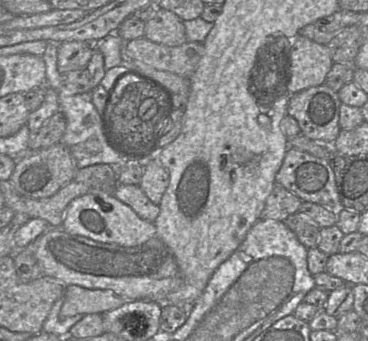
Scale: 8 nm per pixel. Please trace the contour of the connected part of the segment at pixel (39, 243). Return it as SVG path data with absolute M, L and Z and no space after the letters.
M58 227L49 228L31 244L43 275L50 276L65 286L78 285L88 289L110 290L124 298L150 300L162 307L172 305L165 304L166 297L183 283L171 250L157 236L141 245L126 247L72 235Z

